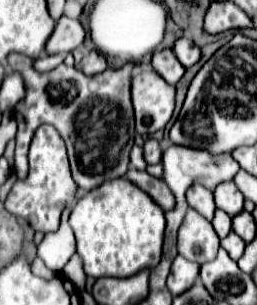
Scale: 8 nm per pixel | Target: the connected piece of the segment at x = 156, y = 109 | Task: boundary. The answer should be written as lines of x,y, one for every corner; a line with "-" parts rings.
138,71
132,75
132,103
140,135
166,127
174,111
174,91
174,85
168,85
156,71

